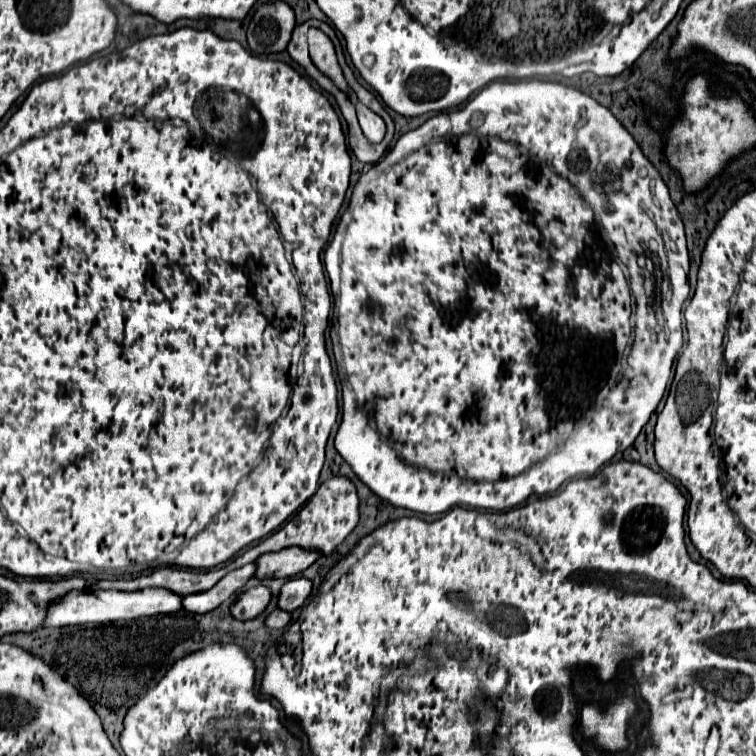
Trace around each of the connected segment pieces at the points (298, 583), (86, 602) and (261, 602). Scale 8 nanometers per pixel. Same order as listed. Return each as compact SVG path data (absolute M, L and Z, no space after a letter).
M296 577L296 579L290 579L282 591L280 591L280 599L278 599L278 605L284 609L284 611L296 611L300 607L304 607L306 599L310 597L312 593L312 581L306 579L306 577Z
M152 587L152 589L142 589L134 593L126 591L70 591L64 599L58 599L52 603L48 609L48 617L44 627L64 627L64 625L76 625L76 623L112 623L112 621L124 621L124 619L138 619L138 617L150 617L158 613L172 613L182 609L182 595L164 589L164 587Z
M258 585L258 587L252 587L248 591L242 591L238 601L232 603L230 611L232 611L232 615L236 619L242 619L242 621L254 619L254 617L258 617L268 607L270 599L272 599L270 589Z

